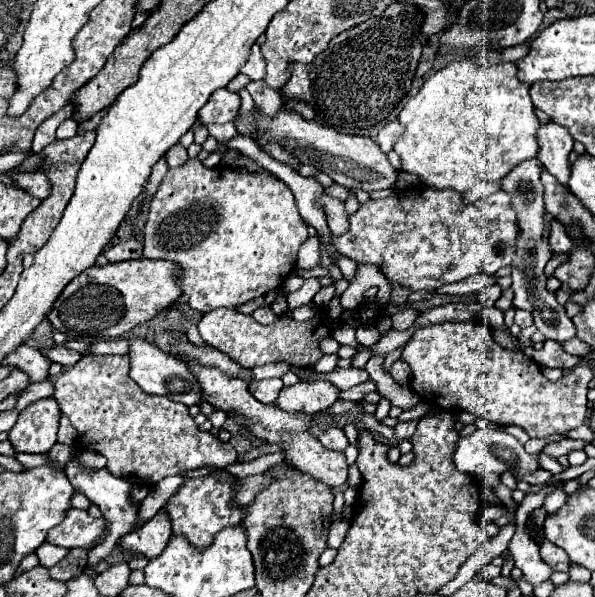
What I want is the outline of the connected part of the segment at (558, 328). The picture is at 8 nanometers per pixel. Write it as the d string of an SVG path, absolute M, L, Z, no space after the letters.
M536 158L526 160L522 164L518 164L504 180L502 180L502 188L506 192L512 194L512 206L518 212L518 222L520 222L520 236L518 236L518 252L516 258L512 262L512 290L514 290L514 308L528 308L534 316L534 324L536 328L546 336L552 338L556 342L566 342L576 338L576 326L572 322L572 318L568 318L566 310L562 304L556 302L556 296L552 292L548 292L546 286L546 276L544 276L544 266L546 262L552 258L550 246L548 242L542 242L540 234L544 230L544 222L542 222L542 212L544 212L544 202L542 202L542 194L544 194L544 186L540 182L540 162Z

